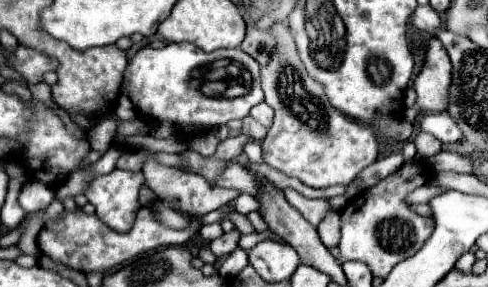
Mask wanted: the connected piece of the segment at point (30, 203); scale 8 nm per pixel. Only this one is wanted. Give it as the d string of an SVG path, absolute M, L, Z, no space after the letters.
M28 181L28 183L24 183L24 187L20 191L18 203L24 209L24 213L28 215L32 211L48 207L52 199L54 199L54 193L48 185L42 185L40 181Z

